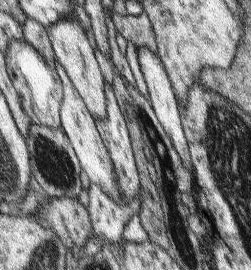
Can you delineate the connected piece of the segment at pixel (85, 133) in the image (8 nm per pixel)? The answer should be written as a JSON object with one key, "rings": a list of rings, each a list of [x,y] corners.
{"rings":[[[56,61],[53,66],[62,85],[62,100],[59,110],[60,128],[67,136],[67,139],[69,139],[69,146],[73,149],[77,157],[81,171],[83,171],[83,173],[87,175],[87,179],[89,179],[91,183],[95,183],[111,201],[117,204],[124,203],[121,202],[121,193],[119,193],[117,183],[115,183],[115,171],[113,171],[113,165],[111,165],[109,155],[107,155],[107,151],[105,151],[105,145],[103,145],[101,136],[95,127],[94,118],[89,111],[87,111],[83,100],[79,97],[77,91],[75,91],[73,85],[71,85],[71,81],[69,81],[69,77],[67,77],[65,71],[63,71],[63,67]]]}

